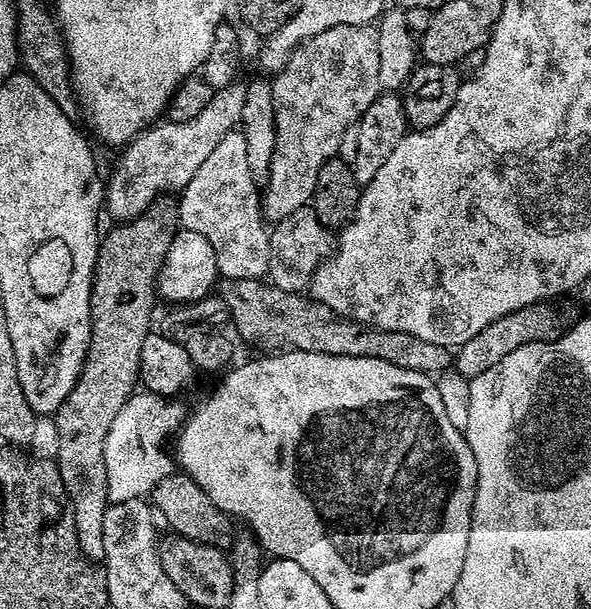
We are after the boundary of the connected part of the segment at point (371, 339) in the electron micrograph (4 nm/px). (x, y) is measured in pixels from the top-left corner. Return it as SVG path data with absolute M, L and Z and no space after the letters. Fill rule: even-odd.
M222 278L215 291L227 305L232 326L237 326L238 333L251 346L262 347L265 353L314 351L339 357L375 357L379 361L391 361L391 365L399 365L399 369L415 369L430 377L450 370L455 359L450 348L435 345L435 341L356 323L354 319L335 314L327 305L304 294L279 289L265 279Z

